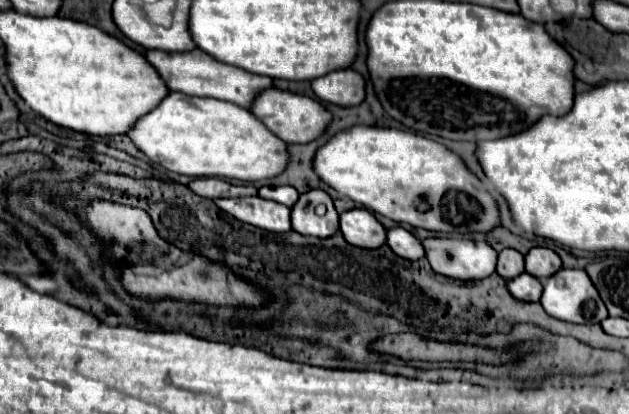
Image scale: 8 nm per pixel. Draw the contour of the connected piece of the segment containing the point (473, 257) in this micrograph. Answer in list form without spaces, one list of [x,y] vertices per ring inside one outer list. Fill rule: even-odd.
[[[426,239],[422,241],[426,259],[440,275],[454,279],[484,279],[496,271],[498,253],[484,241],[466,239]]]

